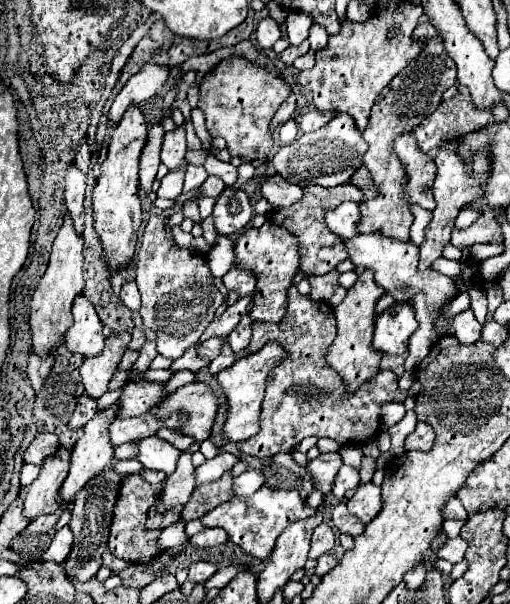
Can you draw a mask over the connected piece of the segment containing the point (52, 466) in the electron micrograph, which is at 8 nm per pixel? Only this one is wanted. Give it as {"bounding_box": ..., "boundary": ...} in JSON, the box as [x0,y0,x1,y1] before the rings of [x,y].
{"bounding_box":[24,447,70,521],"boundary":[[[58,447],[58,451],[44,459],[38,477],[28,487],[24,497],[24,515],[32,521],[44,513],[56,513],[58,489],[70,469],[70,449]]]}

